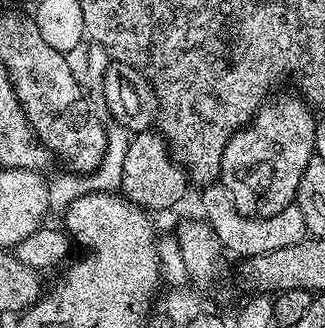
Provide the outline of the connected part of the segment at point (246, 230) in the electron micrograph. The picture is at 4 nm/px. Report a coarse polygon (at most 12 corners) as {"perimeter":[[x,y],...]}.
{"perimeter":[[219,182],[204,185],[200,215],[226,253],[271,254],[306,239],[296,203],[244,216]]}

